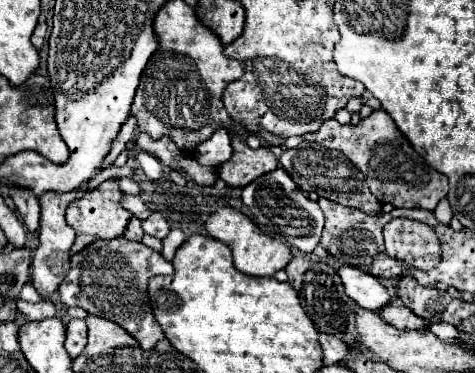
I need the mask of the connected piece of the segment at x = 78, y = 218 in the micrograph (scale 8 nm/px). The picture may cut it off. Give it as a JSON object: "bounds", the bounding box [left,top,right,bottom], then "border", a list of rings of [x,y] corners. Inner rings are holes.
{"bounds":[67,180,131,254],"border":[[[111,180],[111,182],[103,182],[97,190],[85,194],[83,198],[71,202],[67,206],[67,224],[75,230],[75,244],[71,248],[71,254],[83,250],[87,244],[91,244],[93,240],[99,240],[99,238],[115,238],[115,236],[121,236],[125,232],[125,226],[131,218],[131,214],[121,206],[121,196],[123,192],[119,190],[119,186]]]}

